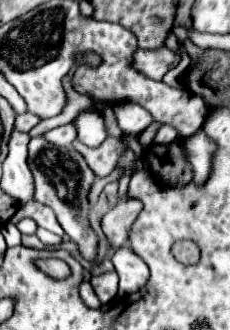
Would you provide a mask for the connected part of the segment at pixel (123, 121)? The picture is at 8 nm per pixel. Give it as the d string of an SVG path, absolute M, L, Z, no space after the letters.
M132 102L114 106L114 114L124 134L140 134L144 128L148 128L154 122L152 116L140 104L132 104Z

